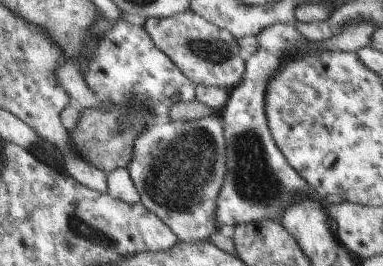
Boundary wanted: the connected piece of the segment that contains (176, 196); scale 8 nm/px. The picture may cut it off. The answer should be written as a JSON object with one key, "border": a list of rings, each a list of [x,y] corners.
{"border":[[[220,115],[189,122],[153,121],[136,139],[133,161],[127,165],[140,203],[152,210],[179,240],[197,242],[220,228],[215,221],[217,195],[225,181],[225,134]]]}

